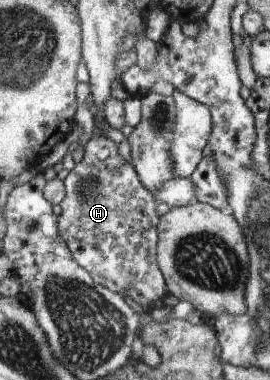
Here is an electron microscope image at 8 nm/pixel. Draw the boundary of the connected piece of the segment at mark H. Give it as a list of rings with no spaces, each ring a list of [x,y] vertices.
[[[102,131],[95,135],[85,146],[84,158],[69,172],[64,182],[67,196],[61,205],[59,232],[78,265],[92,276],[96,284],[136,300],[145,310],[159,305],[168,290],[167,280],[158,263],[161,218],[156,212],[158,202],[140,181],[133,164],[128,164],[120,156],[118,144],[103,136]]]

